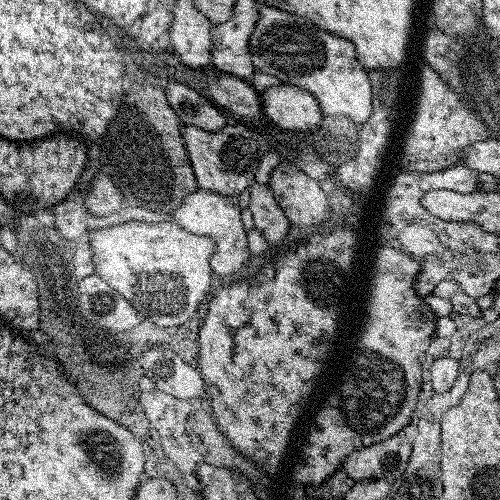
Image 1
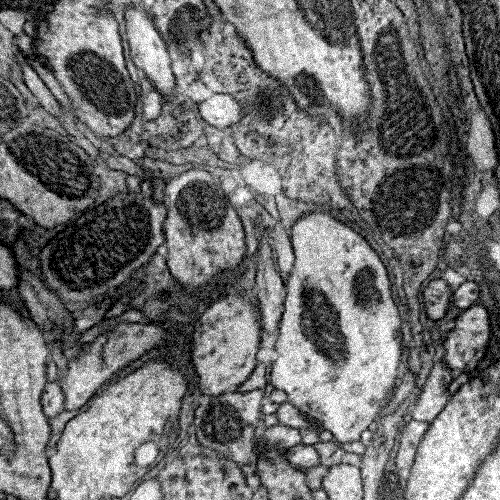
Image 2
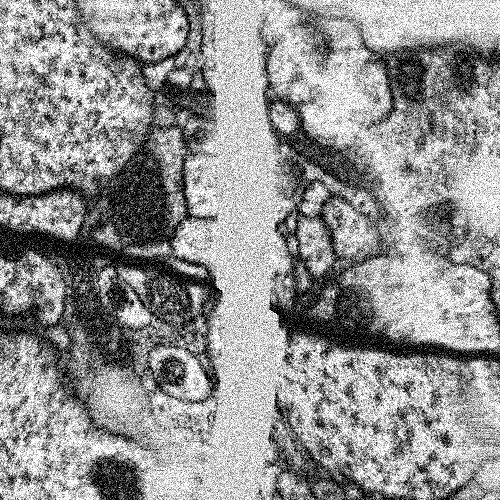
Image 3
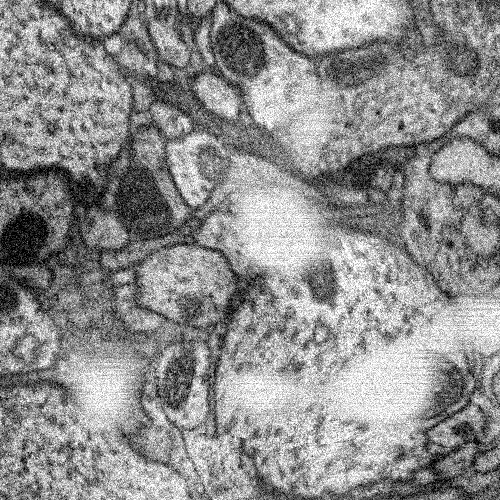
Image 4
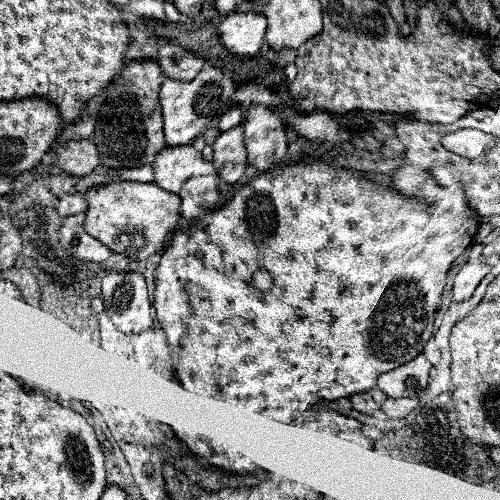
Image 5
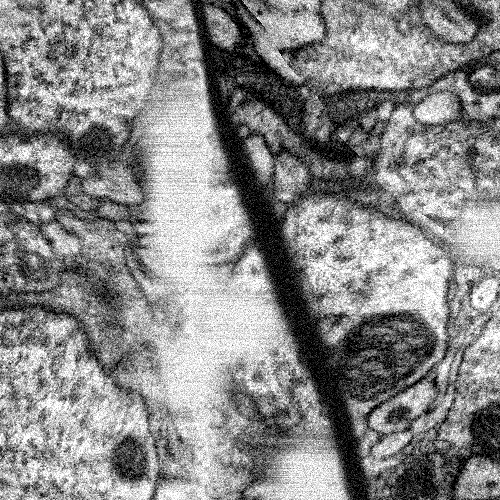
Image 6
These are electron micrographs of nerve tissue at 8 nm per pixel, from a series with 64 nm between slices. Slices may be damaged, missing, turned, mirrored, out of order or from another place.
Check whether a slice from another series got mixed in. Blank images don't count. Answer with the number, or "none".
2

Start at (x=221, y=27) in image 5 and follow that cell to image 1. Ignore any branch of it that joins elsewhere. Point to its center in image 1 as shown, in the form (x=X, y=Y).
(x=291, y=108)

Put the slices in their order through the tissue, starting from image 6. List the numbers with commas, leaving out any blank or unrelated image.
6, 4, 5, 3, 1

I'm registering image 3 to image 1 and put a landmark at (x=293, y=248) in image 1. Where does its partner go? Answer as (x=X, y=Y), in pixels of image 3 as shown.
(x=328, y=279)

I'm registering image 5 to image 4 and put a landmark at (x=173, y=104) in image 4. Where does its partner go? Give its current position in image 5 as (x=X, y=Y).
(x=183, y=49)

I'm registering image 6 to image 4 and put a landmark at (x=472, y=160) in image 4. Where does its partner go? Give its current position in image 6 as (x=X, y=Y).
(x=454, y=113)

